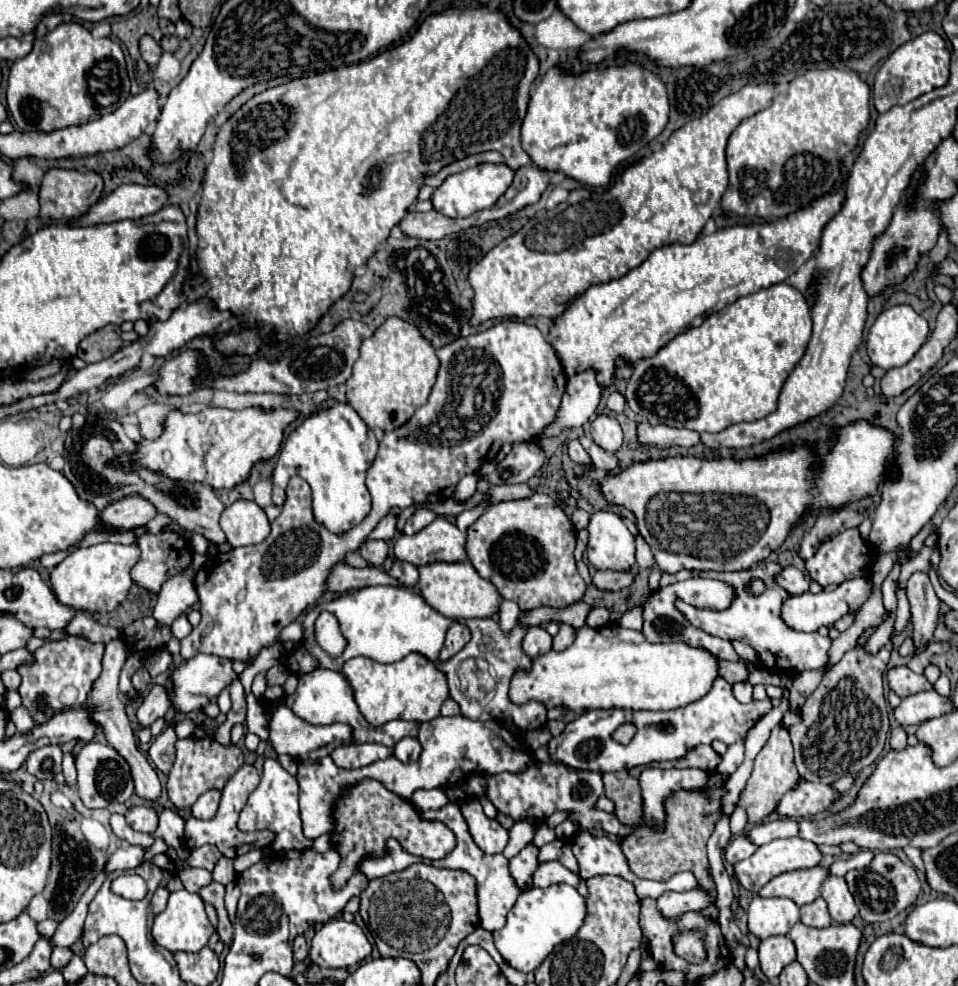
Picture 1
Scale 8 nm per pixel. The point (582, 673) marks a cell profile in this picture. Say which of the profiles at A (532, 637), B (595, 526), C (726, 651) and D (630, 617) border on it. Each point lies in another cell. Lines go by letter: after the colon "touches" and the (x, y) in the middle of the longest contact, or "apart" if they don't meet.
A: touches (541, 654)
B: apart
C: touches (677, 641)
D: touches (627, 628)

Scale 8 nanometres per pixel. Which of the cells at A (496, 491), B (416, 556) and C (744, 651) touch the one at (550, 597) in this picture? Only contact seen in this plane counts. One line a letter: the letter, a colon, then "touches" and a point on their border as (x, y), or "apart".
A: touches (514, 499)
B: touches (464, 546)
C: apart

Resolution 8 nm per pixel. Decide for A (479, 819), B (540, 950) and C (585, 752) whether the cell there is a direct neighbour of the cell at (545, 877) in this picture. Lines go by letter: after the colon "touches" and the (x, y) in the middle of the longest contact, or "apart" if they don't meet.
A: apart
B: touches (555, 883)
C: apart

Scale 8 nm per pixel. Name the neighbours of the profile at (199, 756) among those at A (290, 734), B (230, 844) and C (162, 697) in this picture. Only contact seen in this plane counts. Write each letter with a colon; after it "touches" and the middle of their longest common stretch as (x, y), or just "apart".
A: apart
B: touches (231, 776)
C: apart

